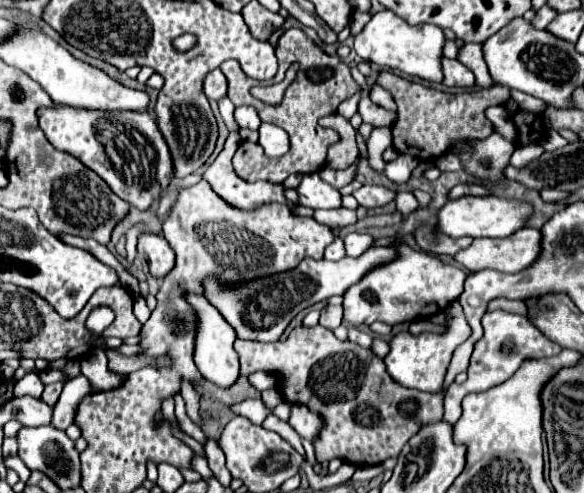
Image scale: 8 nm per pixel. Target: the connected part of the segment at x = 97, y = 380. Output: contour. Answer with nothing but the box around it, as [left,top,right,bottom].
[81,349,123,391]

